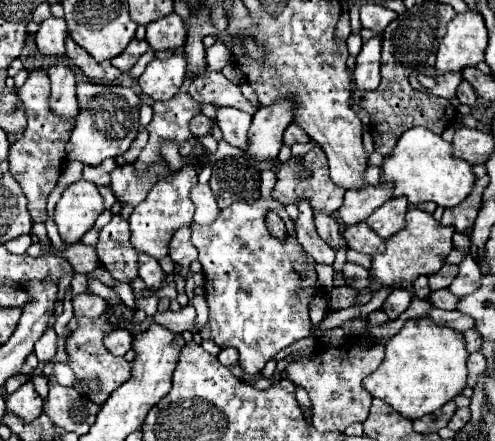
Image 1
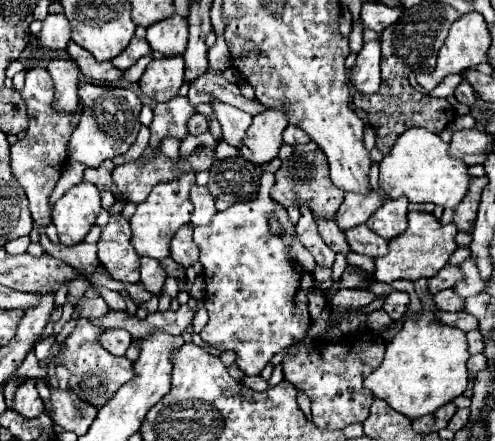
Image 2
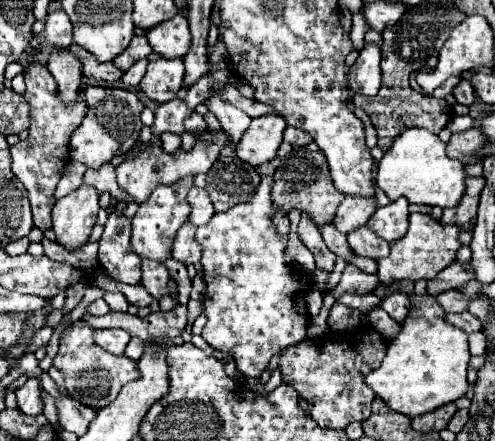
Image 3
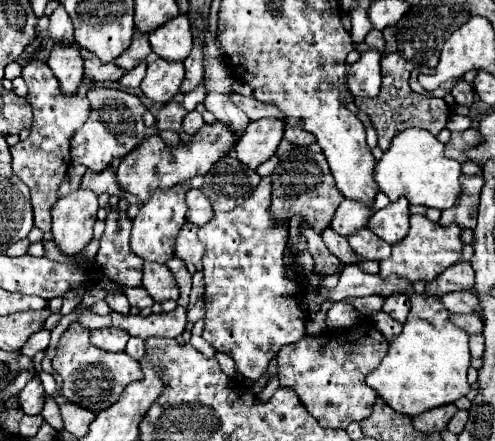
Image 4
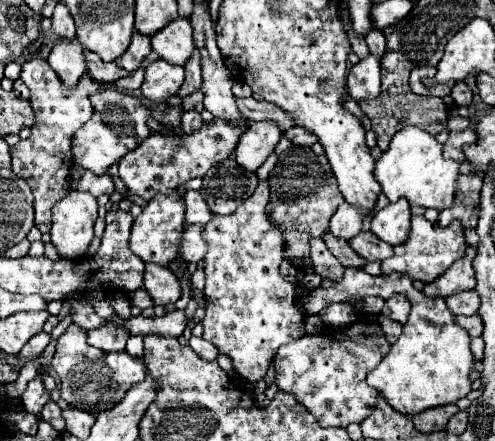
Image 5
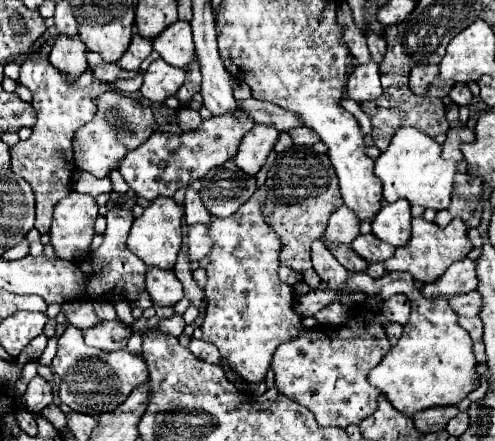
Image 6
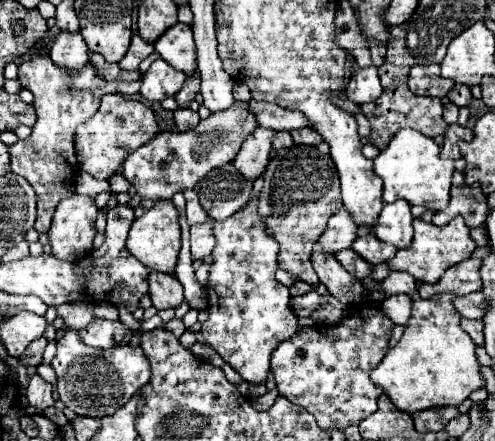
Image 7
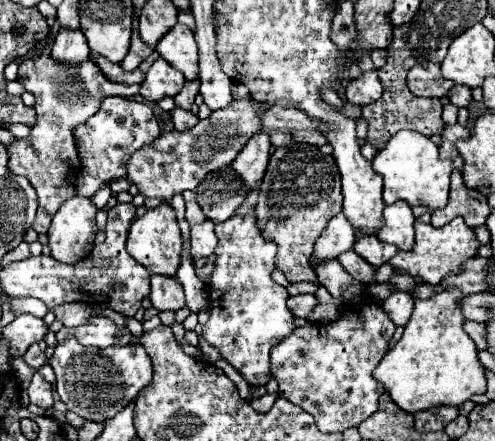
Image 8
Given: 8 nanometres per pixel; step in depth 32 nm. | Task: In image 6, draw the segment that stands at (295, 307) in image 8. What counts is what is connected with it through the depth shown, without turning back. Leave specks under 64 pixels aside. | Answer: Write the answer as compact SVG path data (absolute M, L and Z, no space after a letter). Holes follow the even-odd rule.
M348 272L348 280L344 286L344 292L336 292L330 288L326 290L310 290L308 294L296 296L296 308L302 312L302 316L314 316L324 306L342 300L346 294L366 294L366 296L380 295L387 300L393 294L406 294L412 302L412 314L410 322L404 326L404 332L396 346L390 348L390 352L382 358L382 362L370 372L368 382L388 398L388 402L400 410L402 414L416 414L426 408L434 406L448 406L458 404L462 398L466 398L476 386L478 374L476 374L476 358L472 354L472 338L464 328L458 326L458 316L448 308L446 296L436 298L424 298L420 290L414 288L412 276L406 272L390 272L382 278L372 278L366 272Z

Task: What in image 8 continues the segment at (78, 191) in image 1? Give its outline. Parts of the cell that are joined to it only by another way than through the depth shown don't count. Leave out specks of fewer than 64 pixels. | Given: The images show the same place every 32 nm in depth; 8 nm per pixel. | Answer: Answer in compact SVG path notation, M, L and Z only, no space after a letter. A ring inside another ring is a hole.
M84 196L66 200L54 214L48 230L52 256L60 262L76 264L92 252L96 232L96 206L92 200Z

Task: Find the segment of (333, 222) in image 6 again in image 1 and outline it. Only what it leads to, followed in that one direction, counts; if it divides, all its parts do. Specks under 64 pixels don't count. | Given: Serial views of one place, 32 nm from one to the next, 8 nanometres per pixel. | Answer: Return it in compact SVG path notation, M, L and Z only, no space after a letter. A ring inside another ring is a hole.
M378 182L376 186L366 184L362 188L348 190L344 196L344 204L338 210L342 222L346 226L364 222L378 206L382 206L390 198L392 190L394 190L394 184L390 182Z

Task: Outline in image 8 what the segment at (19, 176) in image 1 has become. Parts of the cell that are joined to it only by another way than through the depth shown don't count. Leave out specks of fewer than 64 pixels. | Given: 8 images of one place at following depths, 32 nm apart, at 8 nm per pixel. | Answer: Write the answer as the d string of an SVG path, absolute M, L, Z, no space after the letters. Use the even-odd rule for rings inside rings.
M36 56L24 60L18 68L18 80L22 86L34 94L36 98L36 114L38 120L32 126L32 132L24 140L16 140L8 146L8 168L12 174L22 174L34 186L38 194L38 214L32 228L38 234L46 234L52 216L60 208L60 204L74 196L76 182L76 164L80 172L78 150L74 144L74 128L84 124L90 116L94 116L100 108L100 100L104 96L134 96L140 90L140 84L120 84L110 82L100 76L100 70L92 60L80 64L80 68L64 68L64 64L56 64L52 56Z

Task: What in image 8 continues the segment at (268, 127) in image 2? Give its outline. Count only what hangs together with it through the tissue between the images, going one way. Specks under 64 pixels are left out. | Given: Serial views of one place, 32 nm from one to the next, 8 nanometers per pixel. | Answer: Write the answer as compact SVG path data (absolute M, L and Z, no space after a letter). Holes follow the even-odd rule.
M260 130L244 144L240 154L232 162L232 168L236 168L240 176L244 176L248 188L254 188L256 182L262 180L270 158L270 146L270 134L266 130Z

